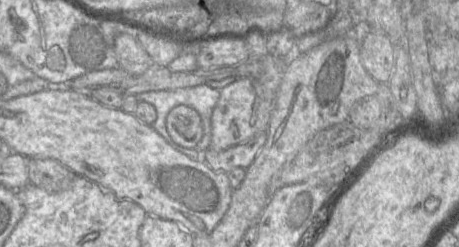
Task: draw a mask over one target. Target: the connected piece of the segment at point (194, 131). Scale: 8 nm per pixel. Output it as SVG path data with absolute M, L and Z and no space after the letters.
M178 105L169 111L166 128L172 140L185 148L194 148L203 136L199 113L186 105Z

